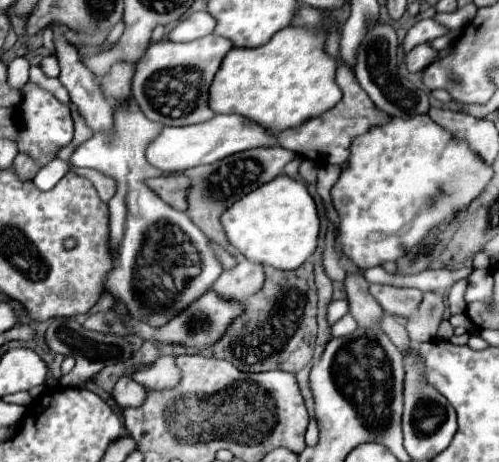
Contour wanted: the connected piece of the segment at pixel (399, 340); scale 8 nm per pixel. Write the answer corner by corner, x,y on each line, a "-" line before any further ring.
384,315
382,317
382,329
388,333
388,337
394,341
394,345
402,351
408,347
408,331
404,329
404,325
396,319
396,317
390,317
390,315

